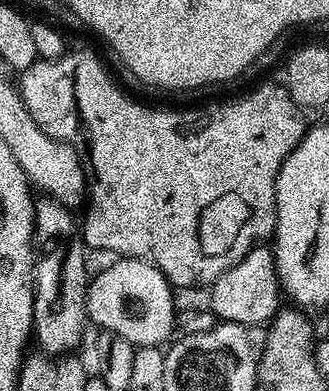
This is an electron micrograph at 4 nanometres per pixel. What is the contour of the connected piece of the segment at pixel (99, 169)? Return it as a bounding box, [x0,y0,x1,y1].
[18,50,306,289]

